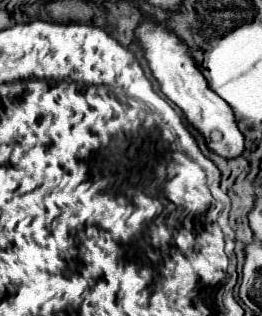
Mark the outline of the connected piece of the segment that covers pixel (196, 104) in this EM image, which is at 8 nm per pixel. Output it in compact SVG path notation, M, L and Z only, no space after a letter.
M144 20L136 28L136 36L138 36L138 40L144 48L144 56L150 64L152 74L160 82L162 92L184 112L186 122L202 134L208 150L226 158L226 160L242 156L244 136L236 126L234 112L230 110L230 106L218 94L210 92L208 82L202 76L202 72L196 68L188 46L184 42L180 42L180 38L176 34L168 32L164 26L158 26L150 20Z

